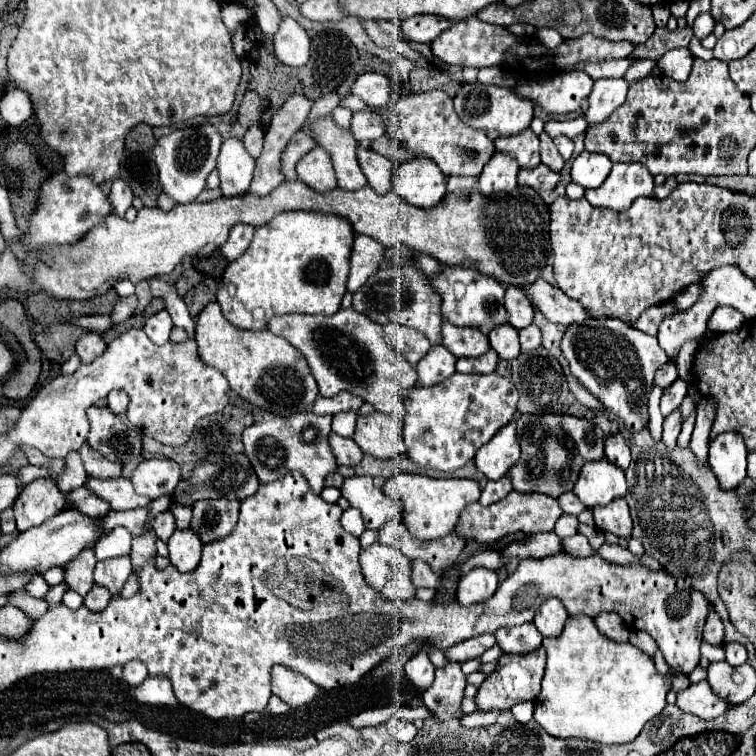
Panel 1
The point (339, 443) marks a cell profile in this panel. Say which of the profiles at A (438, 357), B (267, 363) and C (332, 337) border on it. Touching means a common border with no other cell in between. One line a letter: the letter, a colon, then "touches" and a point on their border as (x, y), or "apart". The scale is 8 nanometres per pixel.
A: apart
B: apart
C: apart

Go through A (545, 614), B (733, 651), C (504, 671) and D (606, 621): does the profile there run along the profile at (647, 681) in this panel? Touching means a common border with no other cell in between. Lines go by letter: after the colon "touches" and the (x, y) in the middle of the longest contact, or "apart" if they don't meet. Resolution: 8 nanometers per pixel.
A: touches (561, 631)
B: apart
C: touches (543, 672)
D: touches (605, 634)

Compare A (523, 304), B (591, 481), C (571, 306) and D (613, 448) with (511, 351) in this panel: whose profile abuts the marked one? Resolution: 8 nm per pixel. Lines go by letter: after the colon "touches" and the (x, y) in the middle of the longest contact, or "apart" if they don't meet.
A: touches (513, 326)
B: apart
C: apart
D: apart

